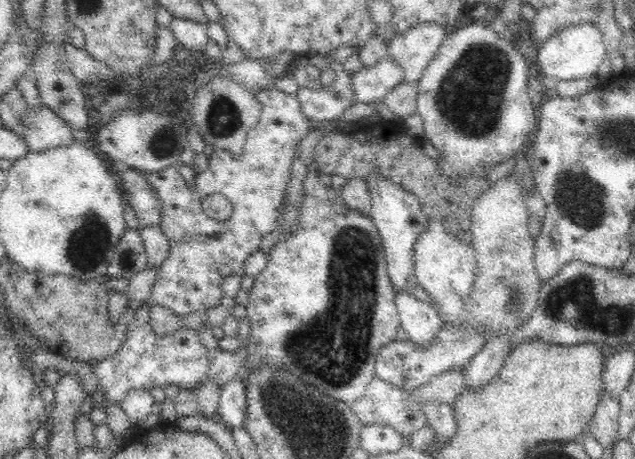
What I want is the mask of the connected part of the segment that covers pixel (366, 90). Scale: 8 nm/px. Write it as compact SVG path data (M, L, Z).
M386 56L371 67L357 69L350 74L353 90L352 105L383 102L387 94L403 82L399 66Z

